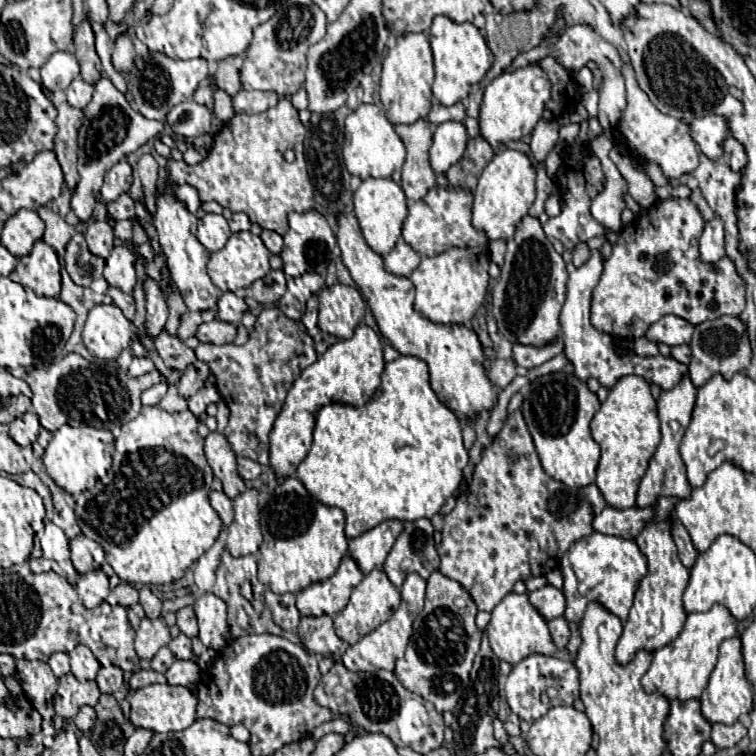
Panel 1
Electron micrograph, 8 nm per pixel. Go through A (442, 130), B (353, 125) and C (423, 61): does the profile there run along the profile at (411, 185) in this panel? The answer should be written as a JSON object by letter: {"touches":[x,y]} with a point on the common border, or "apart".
{"A":{"touches":[428,155]},"B":{"touches":[402,144]},"C":{"touches":[411,122]}}

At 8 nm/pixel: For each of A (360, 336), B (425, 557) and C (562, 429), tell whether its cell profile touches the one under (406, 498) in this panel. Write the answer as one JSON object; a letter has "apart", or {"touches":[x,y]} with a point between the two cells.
{"A":{"touches":[337,402]},"B":{"touches":[418,518]},"C":"apart"}

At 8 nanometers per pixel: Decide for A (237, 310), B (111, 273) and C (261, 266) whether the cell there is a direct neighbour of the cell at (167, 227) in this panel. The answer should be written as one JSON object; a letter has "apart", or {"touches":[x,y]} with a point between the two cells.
{"A":{"touches":[218,301]},"B":"apart","C":{"touches":[210,277]}}

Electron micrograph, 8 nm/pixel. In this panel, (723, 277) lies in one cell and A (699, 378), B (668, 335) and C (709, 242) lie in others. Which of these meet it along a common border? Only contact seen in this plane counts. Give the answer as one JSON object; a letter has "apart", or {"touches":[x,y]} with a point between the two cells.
{"A":{"touches":[717,318]},"B":{"touches":[669,314]},"C":{"touches":[699,250]}}

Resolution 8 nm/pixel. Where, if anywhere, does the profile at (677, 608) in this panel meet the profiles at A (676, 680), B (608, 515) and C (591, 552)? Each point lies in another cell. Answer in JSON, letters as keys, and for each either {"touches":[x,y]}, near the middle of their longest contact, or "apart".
{"A":{"touches":[675,638]},"B":{"touches":[646,523]},"C":{"touches":[639,580]}}

